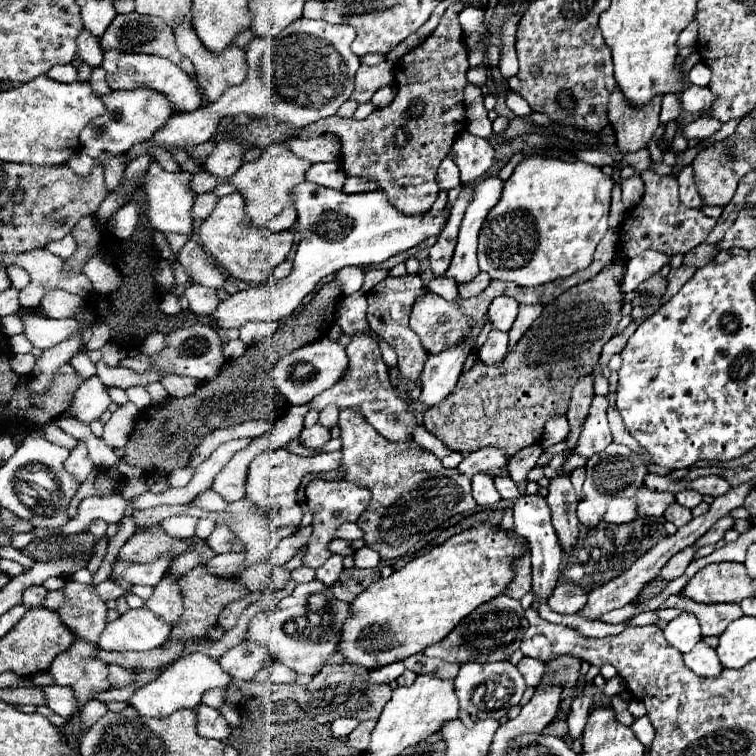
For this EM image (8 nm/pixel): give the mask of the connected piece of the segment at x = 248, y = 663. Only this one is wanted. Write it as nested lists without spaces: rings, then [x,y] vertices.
[[[241,642],[223,654],[219,658],[219,664],[235,680],[253,680],[269,658],[271,652],[267,648],[253,642]]]

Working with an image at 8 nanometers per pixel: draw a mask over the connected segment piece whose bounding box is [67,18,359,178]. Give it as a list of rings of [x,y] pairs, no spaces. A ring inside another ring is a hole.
[[[297,18],[281,36],[263,38],[255,36],[247,46],[247,80],[239,86],[231,86],[217,102],[199,108],[189,114],[173,114],[163,128],[159,128],[151,140],[135,144],[123,154],[103,152],[97,158],[87,154],[73,154],[67,162],[69,168],[81,178],[87,178],[93,166],[105,166],[111,158],[121,158],[127,162],[143,156],[149,148],[189,148],[203,144],[215,136],[217,120],[225,116],[245,114],[249,118],[275,118],[279,124],[289,124],[293,128],[303,128],[321,118],[333,116],[339,106],[351,96],[353,76],[359,68],[359,56],[351,52],[351,42],[355,38],[355,30],[343,24],[329,24],[323,20]]]

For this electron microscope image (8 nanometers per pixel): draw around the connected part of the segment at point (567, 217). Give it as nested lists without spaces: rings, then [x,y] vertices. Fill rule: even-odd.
[[[531,156],[523,160],[503,186],[501,200],[491,208],[479,234],[479,266],[491,278],[511,280],[519,286],[539,286],[555,278],[571,276],[591,264],[595,246],[605,236],[609,224],[611,202],[611,176],[605,176],[601,168],[585,164],[581,160],[563,162],[549,156]]]

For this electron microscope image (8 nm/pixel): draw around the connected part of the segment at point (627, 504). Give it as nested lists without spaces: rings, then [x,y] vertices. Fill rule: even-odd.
[[[613,496],[613,500],[609,500],[609,508],[603,516],[605,522],[613,522],[613,524],[625,524],[635,518],[637,518],[637,502],[621,496]]]

